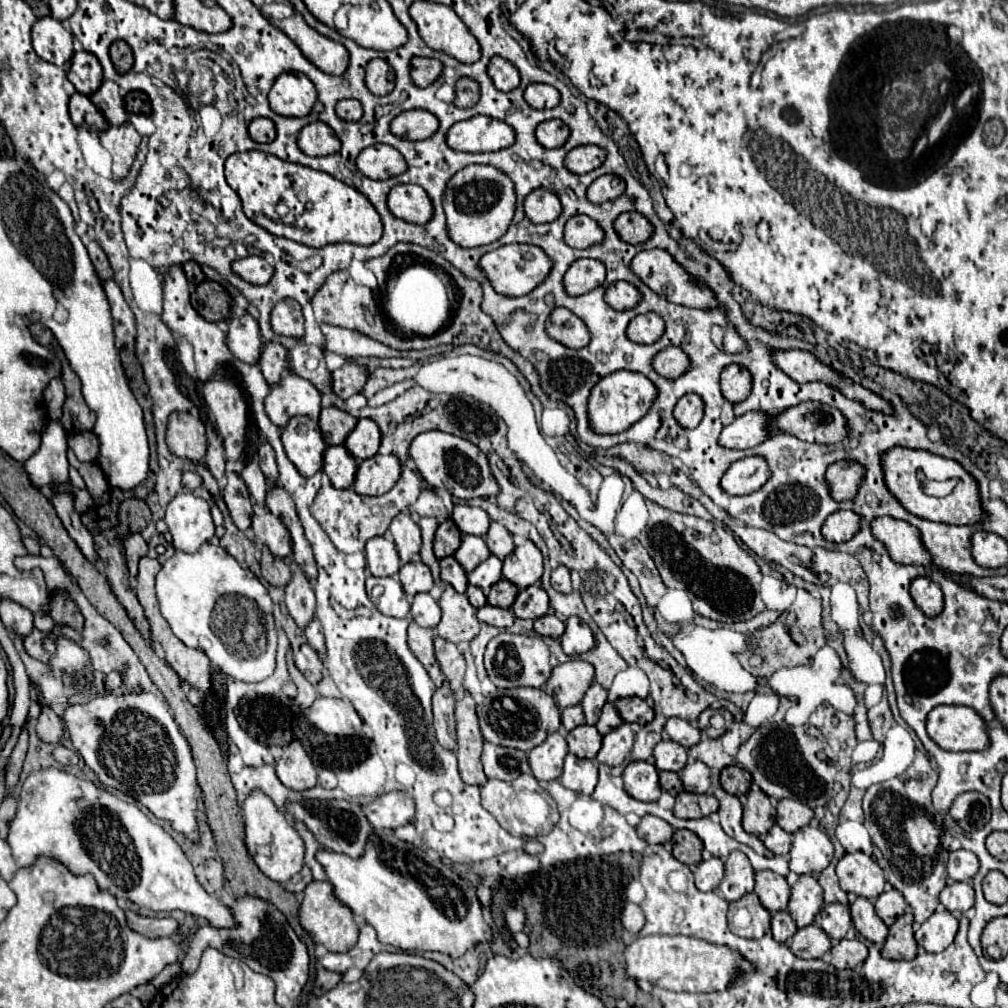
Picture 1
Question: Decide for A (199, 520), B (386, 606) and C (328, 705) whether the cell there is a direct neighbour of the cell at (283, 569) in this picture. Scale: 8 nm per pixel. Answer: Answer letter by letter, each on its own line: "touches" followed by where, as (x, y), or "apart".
A: apart
B: apart
C: apart

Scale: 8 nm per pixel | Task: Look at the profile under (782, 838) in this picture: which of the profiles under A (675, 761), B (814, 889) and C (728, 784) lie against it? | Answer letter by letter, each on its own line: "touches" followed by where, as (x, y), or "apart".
A: apart
B: apart
C: apart

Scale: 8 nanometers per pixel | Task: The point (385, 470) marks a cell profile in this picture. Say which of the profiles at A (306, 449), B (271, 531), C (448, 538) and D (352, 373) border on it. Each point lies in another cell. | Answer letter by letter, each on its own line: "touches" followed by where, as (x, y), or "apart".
A: apart
B: apart
C: apart
D: apart

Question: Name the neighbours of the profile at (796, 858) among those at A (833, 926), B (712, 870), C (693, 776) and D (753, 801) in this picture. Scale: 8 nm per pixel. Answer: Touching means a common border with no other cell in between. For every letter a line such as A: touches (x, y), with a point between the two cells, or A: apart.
A: apart
B: apart
C: apart
D: apart

